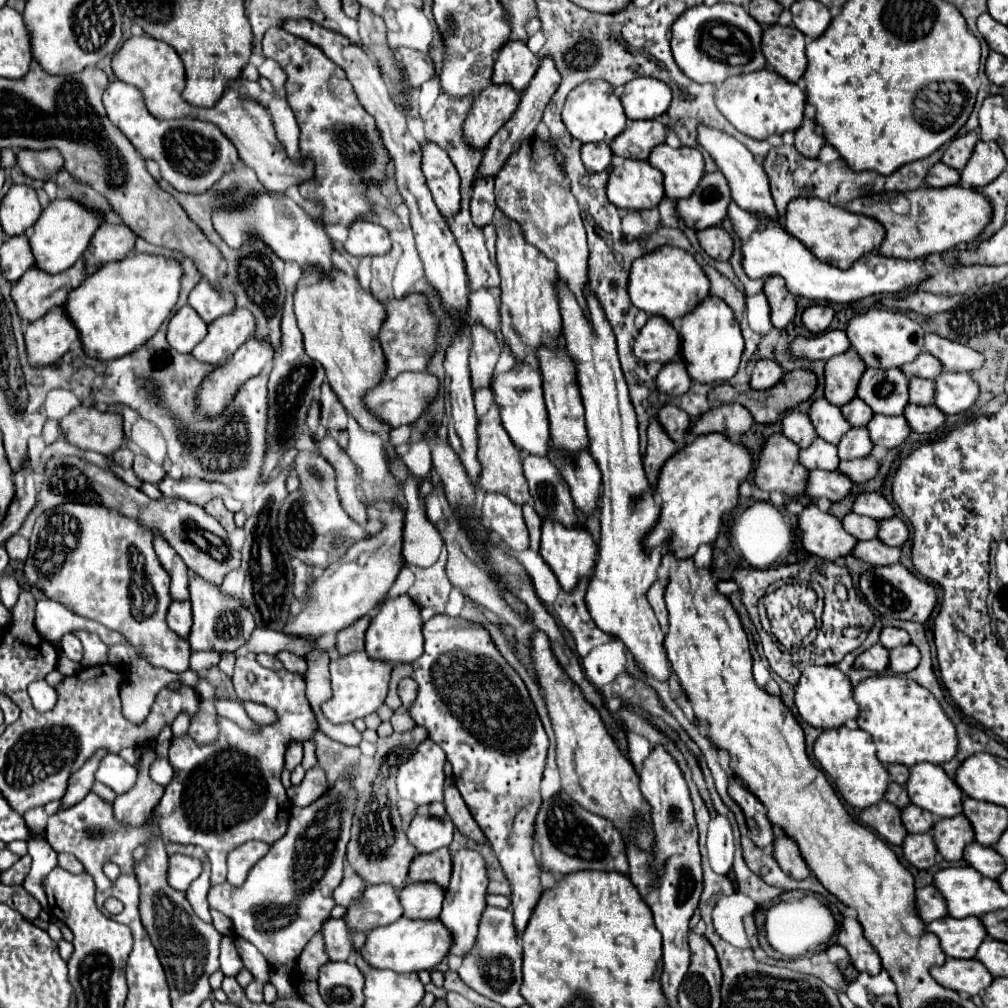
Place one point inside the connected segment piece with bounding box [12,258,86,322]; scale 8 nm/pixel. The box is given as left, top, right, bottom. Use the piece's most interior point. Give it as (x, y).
(35, 293)

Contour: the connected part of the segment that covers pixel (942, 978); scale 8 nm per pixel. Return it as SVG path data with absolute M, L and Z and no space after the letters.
M948 958L942 966L934 966L930 974L932 978L938 980L940 986L970 996L976 994L982 996L992 982L992 974L984 968L984 964L980 964L974 958L972 960Z

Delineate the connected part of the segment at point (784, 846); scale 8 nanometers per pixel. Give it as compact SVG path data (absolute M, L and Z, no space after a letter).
M778 834L774 842L774 858L780 864L780 868L788 872L788 876L792 876L794 880L804 880L810 876L806 862L800 858L800 850L796 842L792 842L782 834Z

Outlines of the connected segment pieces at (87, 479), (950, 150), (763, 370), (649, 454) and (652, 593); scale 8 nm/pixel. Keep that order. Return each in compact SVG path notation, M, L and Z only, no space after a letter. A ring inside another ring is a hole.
M64 456L62 460L48 458L46 468L44 468L44 480L42 480L42 488L38 494L38 506L52 508L52 506L58 506L64 502L104 504L108 508L120 510L126 516L140 518L140 522L146 528L162 532L164 538L170 542L170 546L186 562L188 570L192 570L200 578L208 580L210 584L220 586L228 572L240 568L240 558L242 558L240 552L236 548L232 548L226 530L210 514L206 514L206 510L202 506L192 504L188 500L180 500L180 498L152 500L144 492L122 482L112 472L98 468L94 464L88 464L78 456ZM220 546L224 546L228 550L224 550Z
M968 132L964 136L958 136L950 142L950 146L946 148L944 156L942 156L942 162L954 170L962 170L966 166L966 162L970 160L972 156L972 150L978 142L978 136L976 132Z
M758 360L750 374L750 388L766 390L780 382L784 370L774 360Z
M652 418L652 424L648 426L648 448L644 454L644 472L646 472L646 478L652 486L656 484L656 476L660 472L660 466L676 450L678 448L674 444L674 440L670 440L670 436L664 432L662 424L658 424L658 420Z
M658 578L652 588L648 590L648 602L660 622L662 628L668 628L668 610L666 610L666 604L664 604L664 588L666 588L666 578Z

